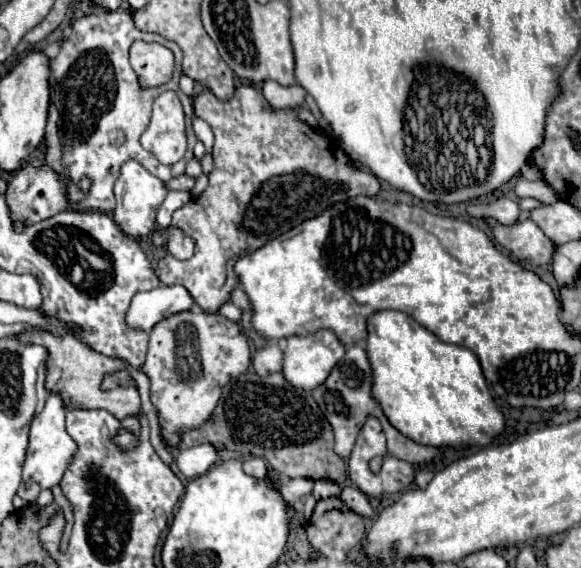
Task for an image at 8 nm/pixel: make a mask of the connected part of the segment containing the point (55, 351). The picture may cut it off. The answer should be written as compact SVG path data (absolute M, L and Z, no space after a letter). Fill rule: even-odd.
M21 332L17 334L17 340L21 344L41 344L49 352L47 360L47 378L45 378L45 388L53 394L57 392L67 408L103 408L111 412L117 420L123 420L129 414L137 414L141 410L141 400L139 392L135 388L115 388L103 392L99 388L101 378L107 372L115 372L123 368L123 360L107 358L89 346L81 344L73 334L69 336L53 336L53 332Z

